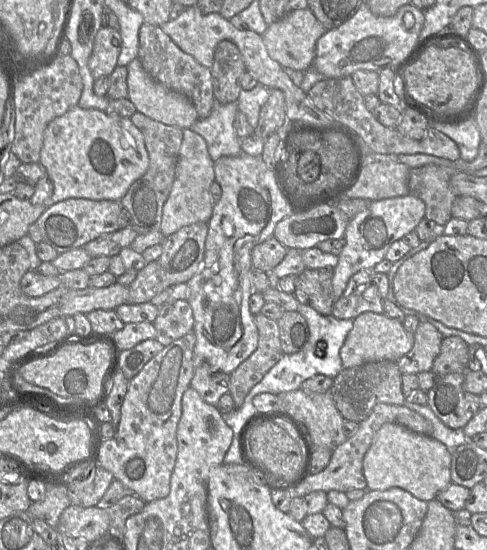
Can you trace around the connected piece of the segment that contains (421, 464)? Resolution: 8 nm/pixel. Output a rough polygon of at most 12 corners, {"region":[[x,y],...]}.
{"region":[[386,423],[363,459],[366,489],[429,502],[452,483],[435,438]]}

